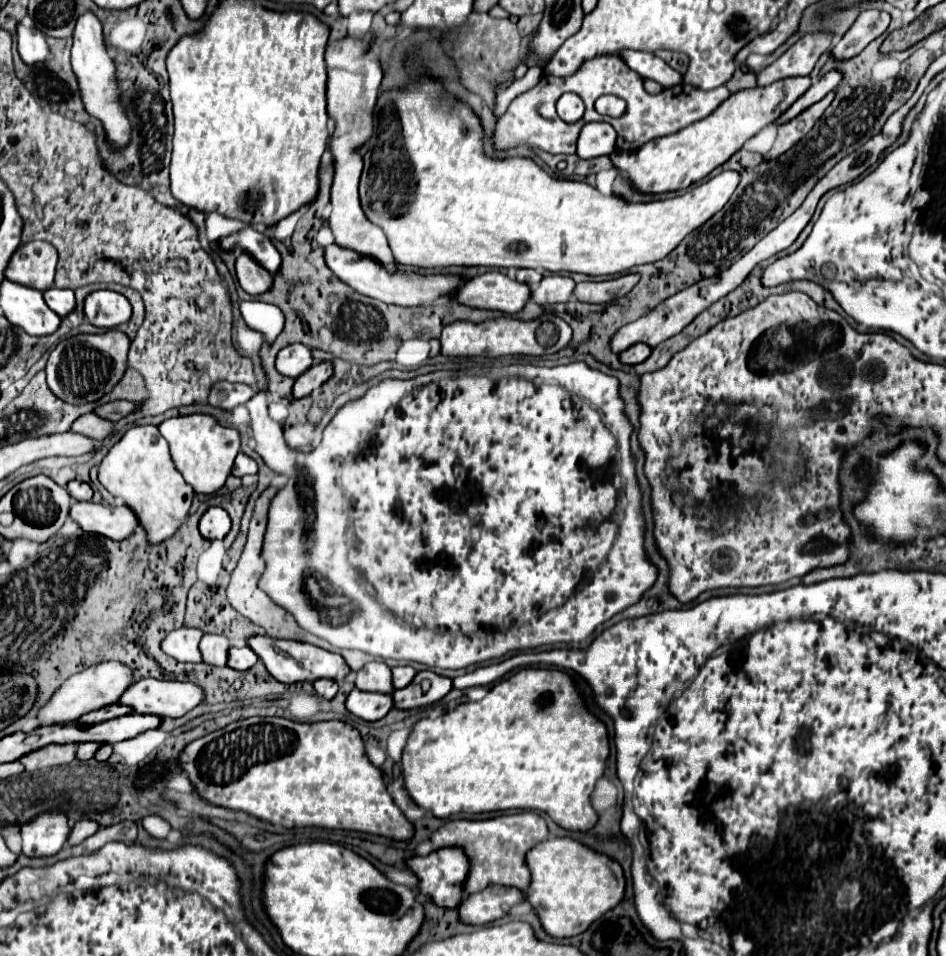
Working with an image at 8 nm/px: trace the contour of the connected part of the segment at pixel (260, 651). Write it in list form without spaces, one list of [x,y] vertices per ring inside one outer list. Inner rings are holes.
[[[254,636],[248,640],[248,646],[262,658],[266,664],[268,672],[284,684],[294,684],[294,682],[304,682],[304,680],[320,680],[320,678],[330,678],[330,680],[344,680],[350,674],[348,664],[340,654],[326,652],[322,648],[316,648],[312,644],[302,644],[302,642],[292,642],[292,640],[274,640],[268,636]]]

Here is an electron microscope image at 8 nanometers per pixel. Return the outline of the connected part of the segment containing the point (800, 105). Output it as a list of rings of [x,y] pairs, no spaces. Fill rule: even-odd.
[[[830,70],[828,74],[824,74],[816,84],[810,86],[810,90],[808,90],[806,94],[802,94],[802,96],[790,106],[790,110],[786,110],[786,114],[782,114],[780,120],[786,122],[786,120],[798,116],[802,110],[806,110],[808,106],[812,106],[814,102],[822,100],[830,90],[834,90],[834,88],[840,84],[840,78],[842,78],[842,74],[840,74],[838,70]]]

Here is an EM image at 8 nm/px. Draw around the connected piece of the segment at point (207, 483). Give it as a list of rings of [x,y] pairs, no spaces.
[[[188,414],[178,418],[168,418],[160,426],[160,434],[170,444],[170,454],[184,476],[184,480],[200,494],[212,494],[220,490],[232,470],[234,458],[240,452],[240,432],[236,428],[222,426],[210,414]]]

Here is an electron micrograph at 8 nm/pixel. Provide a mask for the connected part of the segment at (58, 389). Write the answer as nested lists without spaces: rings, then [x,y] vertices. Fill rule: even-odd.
[[[108,330],[104,334],[76,334],[70,340],[62,340],[48,358],[46,378],[50,390],[70,404],[84,404],[106,396],[126,370],[130,340],[120,330]]]

